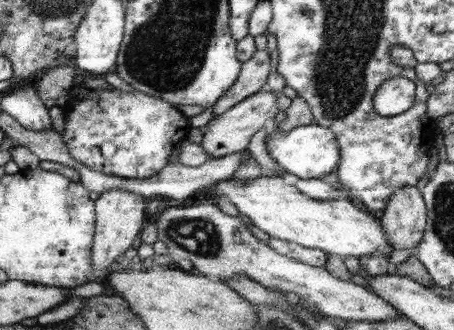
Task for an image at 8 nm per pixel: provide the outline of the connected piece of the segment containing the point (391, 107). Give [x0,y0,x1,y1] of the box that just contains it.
[374,77,415,117]

